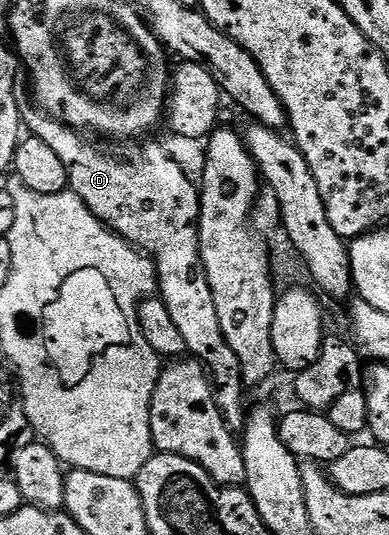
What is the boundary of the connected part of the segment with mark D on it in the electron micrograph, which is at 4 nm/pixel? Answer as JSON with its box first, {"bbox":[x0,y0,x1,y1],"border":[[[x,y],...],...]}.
{"bbox":[20,102,246,433],"border":[[[26,102],[20,104],[20,118],[23,127],[27,129],[31,135],[37,136],[42,142],[46,142],[46,146],[50,146],[50,150],[54,150],[54,154],[58,154],[58,159],[62,161],[62,166],[66,166],[68,188],[71,192],[78,198],[82,198],[85,206],[97,216],[101,224],[103,224],[109,232],[115,232],[116,235],[125,240],[127,244],[131,244],[132,247],[144,253],[144,255],[151,260],[152,265],[156,267],[158,296],[159,299],[163,300],[166,310],[170,310],[170,320],[174,322],[174,326],[181,332],[182,339],[185,340],[186,346],[188,347],[188,352],[207,368],[212,386],[216,389],[216,404],[220,408],[220,413],[224,416],[224,421],[227,422],[233,433],[243,433],[246,423],[246,407],[244,408],[244,404],[240,399],[244,396],[246,385],[242,378],[238,354],[234,354],[234,350],[230,350],[230,342],[226,342],[226,334],[222,334],[222,322],[218,322],[218,310],[214,306],[214,294],[210,290],[210,282],[206,278],[206,270],[200,257],[200,193],[194,180],[192,184],[191,178],[184,173],[183,166],[160,144],[136,144],[140,142],[128,142],[125,143],[128,144],[125,148],[103,148],[102,145],[95,144],[95,142],[92,141],[95,139],[89,138],[83,131],[72,128],[68,124],[64,124],[61,120],[54,119],[54,117],[48,112],[45,112],[43,108],[33,106],[31,103],[29,104],[30,105],[26,104]]]}

